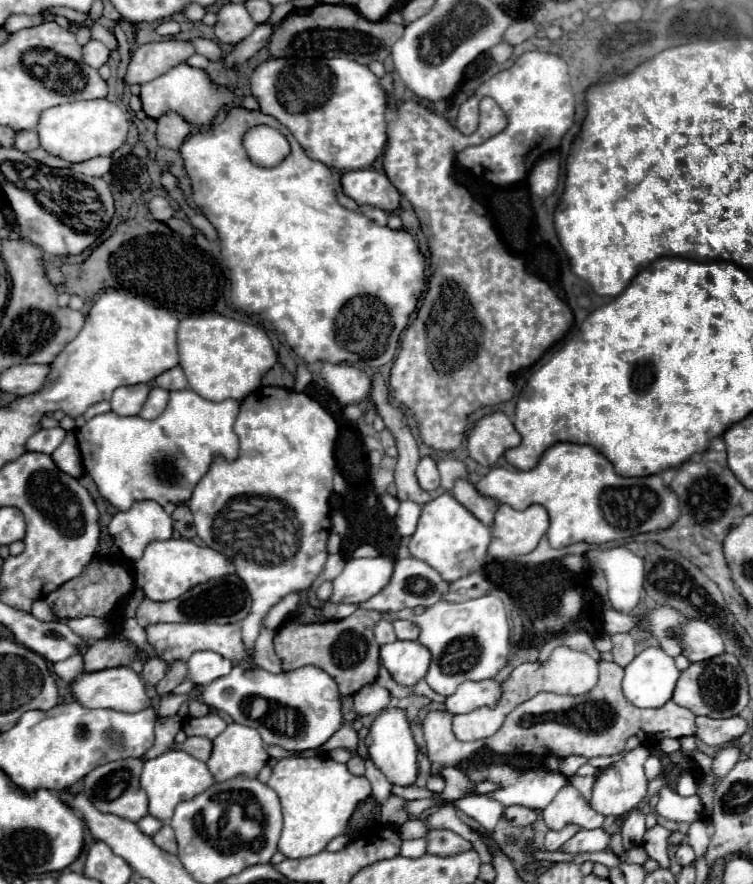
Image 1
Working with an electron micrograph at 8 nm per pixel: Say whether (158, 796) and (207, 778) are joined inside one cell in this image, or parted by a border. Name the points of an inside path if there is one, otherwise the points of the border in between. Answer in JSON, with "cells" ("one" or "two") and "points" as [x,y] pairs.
{"cells":"one","points":[[169,777]]}

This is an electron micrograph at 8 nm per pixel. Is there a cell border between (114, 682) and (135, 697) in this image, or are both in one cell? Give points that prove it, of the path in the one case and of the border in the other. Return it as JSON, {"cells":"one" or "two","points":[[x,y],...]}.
{"cells":"one","points":[[121,695]]}

